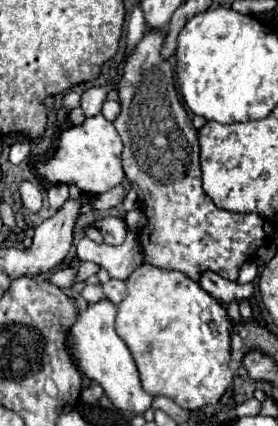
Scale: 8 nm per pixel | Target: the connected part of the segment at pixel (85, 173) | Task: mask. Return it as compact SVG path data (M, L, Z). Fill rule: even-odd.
M102 113L94 117L86 117L82 125L64 129L58 139L58 147L46 159L34 161L34 173L50 183L76 185L84 195L100 195L124 181L124 169L120 165L122 141L112 121L108 121Z

